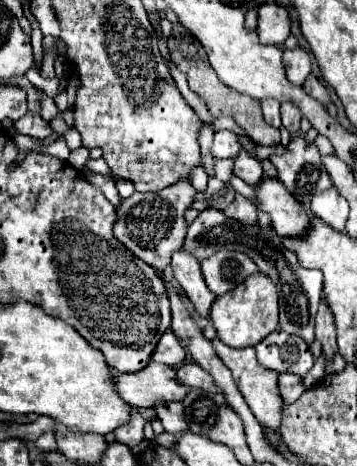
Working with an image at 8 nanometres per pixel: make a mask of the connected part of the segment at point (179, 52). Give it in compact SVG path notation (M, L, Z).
M175 22L175 24L173 24L171 36L169 36L169 50L171 50L171 58L173 58L173 62L177 64L177 68L187 74L189 86L207 102L207 108L211 110L211 114L213 114L215 118L219 118L219 116L231 116L231 118L251 136L251 140L255 140L255 142L261 144L261 146L275 146L275 144L279 144L279 130L273 128L273 126L269 126L269 124L263 120L259 100L249 98L249 96L243 96L243 94L231 90L229 86L225 86L225 84L217 78L215 70L211 68L203 46L197 42L197 38L193 38L193 34L189 34L187 30L183 30L181 22Z

